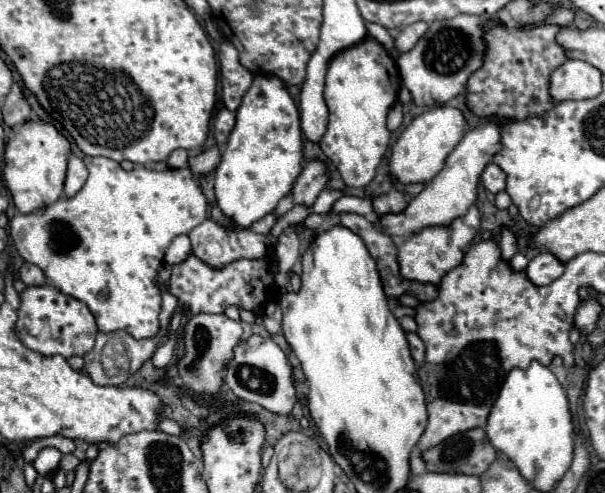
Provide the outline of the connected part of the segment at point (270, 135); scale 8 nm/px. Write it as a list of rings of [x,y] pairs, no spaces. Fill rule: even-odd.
[[[255,75],[251,89],[237,109],[237,125],[231,131],[219,167],[215,169],[215,199],[229,219],[225,229],[249,229],[255,221],[273,213],[301,173],[303,135],[299,111],[275,75]]]

